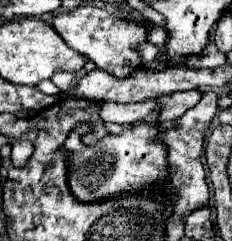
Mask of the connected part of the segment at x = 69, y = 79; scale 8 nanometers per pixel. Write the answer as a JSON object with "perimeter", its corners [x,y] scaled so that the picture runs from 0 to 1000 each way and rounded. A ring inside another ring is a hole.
{"perimeter":[[[276,295],[237,303],[220,332],[263,378],[276,382],[293,382],[332,349],[328,315],[315,303]]]}

